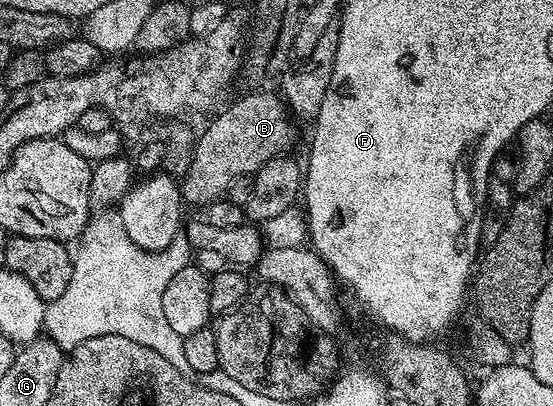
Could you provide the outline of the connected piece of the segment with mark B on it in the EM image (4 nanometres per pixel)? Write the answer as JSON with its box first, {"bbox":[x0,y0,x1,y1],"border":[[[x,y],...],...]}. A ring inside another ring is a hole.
{"bbox":[179,94,295,208],"border":[[[245,94],[238,102],[230,101],[212,119],[214,122],[197,134],[197,147],[189,172],[179,182],[182,199],[188,205],[190,202],[201,208],[216,202],[228,191],[235,176],[254,175],[258,168],[267,164],[267,160],[290,149],[288,146],[293,142],[295,122],[284,101],[273,94]]]}

